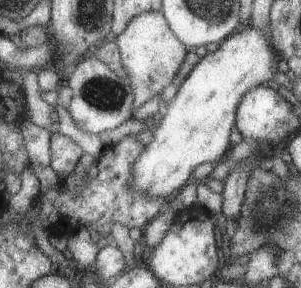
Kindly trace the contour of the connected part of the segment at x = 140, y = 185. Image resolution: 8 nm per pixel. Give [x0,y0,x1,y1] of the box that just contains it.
[132,22,283,197]

